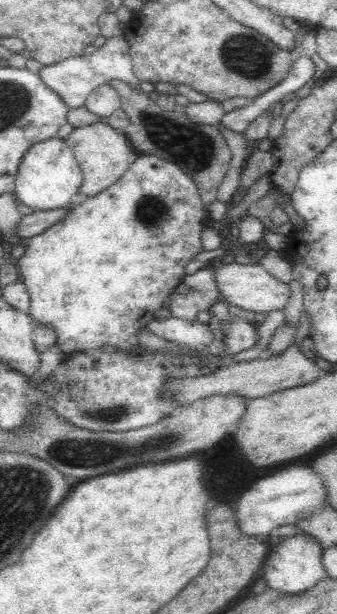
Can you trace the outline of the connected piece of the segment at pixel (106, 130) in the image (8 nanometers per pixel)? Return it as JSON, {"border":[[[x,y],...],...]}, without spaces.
{"border":[[[98,120],[96,124],[74,128],[74,132],[68,136],[66,144],[74,152],[74,158],[78,160],[78,164],[84,172],[80,198],[94,198],[102,190],[108,190],[112,184],[116,184],[124,176],[124,172],[136,160],[136,150],[134,150],[134,144],[130,142],[130,138],[126,134],[118,132],[116,128],[112,128],[106,120],[102,120],[102,122]]]}

